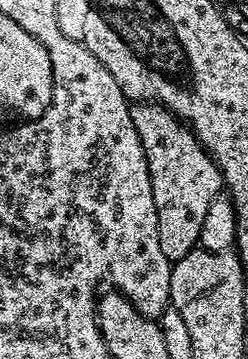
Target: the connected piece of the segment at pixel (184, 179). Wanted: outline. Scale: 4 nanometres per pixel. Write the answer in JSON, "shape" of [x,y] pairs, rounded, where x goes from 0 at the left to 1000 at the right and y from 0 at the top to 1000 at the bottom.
{"shape":[[[548,281],[528,290],[528,304],[540,359],[556,359],[556,393],[573,393],[605,482],[605,515],[637,593],[637,671],[653,682],[653,705],[669,705],[677,724],[706,727],[750,716],[750,705],[786,696],[806,674],[815,616],[831,616],[831,582],[847,582],[847,560],[863,560],[895,532],[887,462],[831,418],[794,368],[746,351],[706,318],[694,323],[673,295],[629,281]]]}

